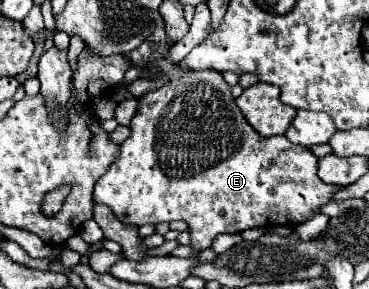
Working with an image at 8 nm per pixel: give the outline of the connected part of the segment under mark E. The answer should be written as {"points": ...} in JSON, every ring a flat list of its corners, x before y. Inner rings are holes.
{"points":[[157,20,157,28,155,32,139,46,135,48,133,52,129,52,127,56,133,60,133,66,149,66,151,68,151,74,147,74,147,78,155,78,155,76,169,76,169,84,165,84,163,88,155,90,155,92,147,92,141,100,139,100,139,112,133,116,131,120,131,136,121,144,121,152,119,152,119,158,111,164,109,172,105,176,101,176,95,184,95,192,93,192,93,200,97,204,105,204,113,210,113,214,125,222,125,224,133,224,133,226,143,226,143,224,157,224,157,222,171,222,171,220,185,220,189,224,189,232,191,232,191,246,199,248,199,250,205,250,211,246,213,238,217,234,223,234,223,232,243,232,243,230,249,230,249,228,265,228,265,226,271,226,271,224,287,224,287,226,297,226,305,220,311,220,313,214,319,214,321,206,325,206,327,202,331,202,335,198,335,194,343,188,343,186,331,186,331,184,325,184,317,178,317,158,313,156,313,152,309,148,303,148,303,146,297,146,297,144,291,144,285,136,271,136,271,138,263,138,259,132,255,132,245,116,241,114,241,110,237,108,235,104,235,98,231,96,231,86,227,86,227,82,221,78,219,72,215,70,203,70,203,72,181,72,177,64,171,64,165,60,165,54,169,50,169,44,171,40,167,38,165,34,165,26,163,26,163,20],[151,42,157,44,157,48,153,50,151,48]]}

